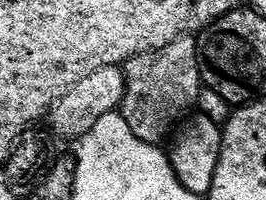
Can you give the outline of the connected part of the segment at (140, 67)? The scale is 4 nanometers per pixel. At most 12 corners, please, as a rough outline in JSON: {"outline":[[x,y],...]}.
{"outline":[[196,38],[125,62],[122,113],[163,143],[200,101]]}

